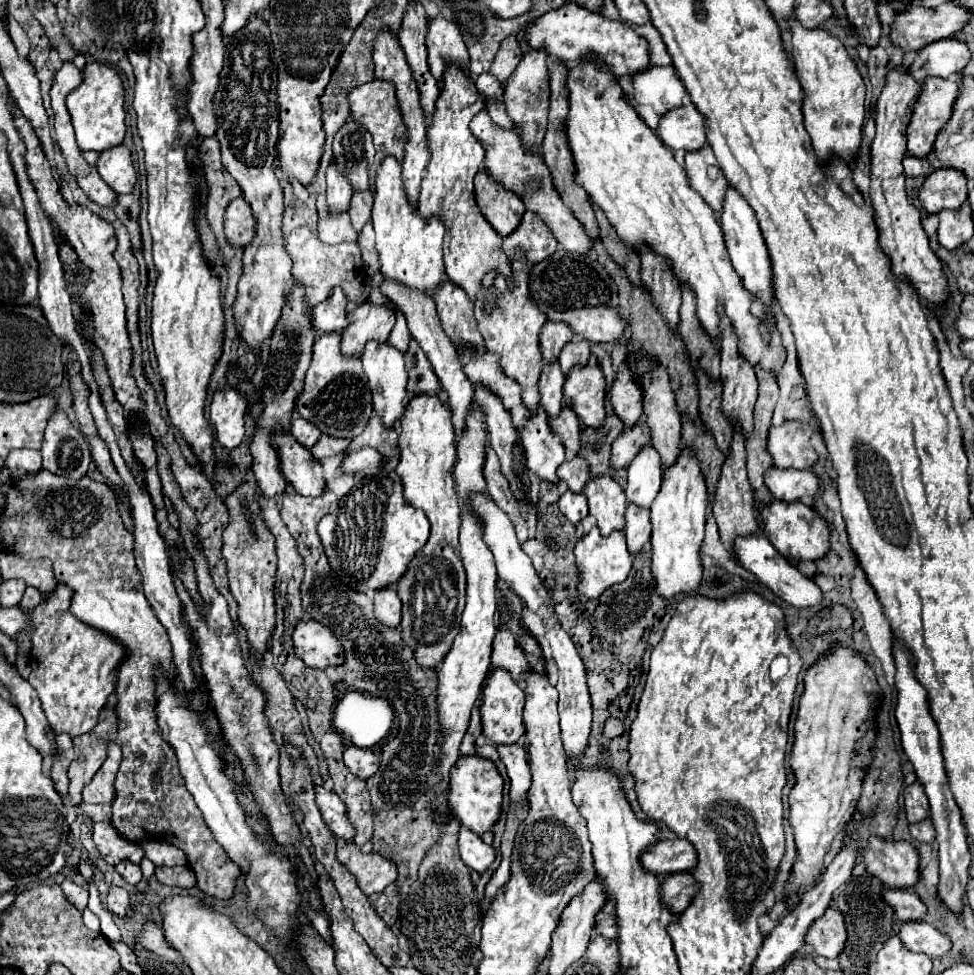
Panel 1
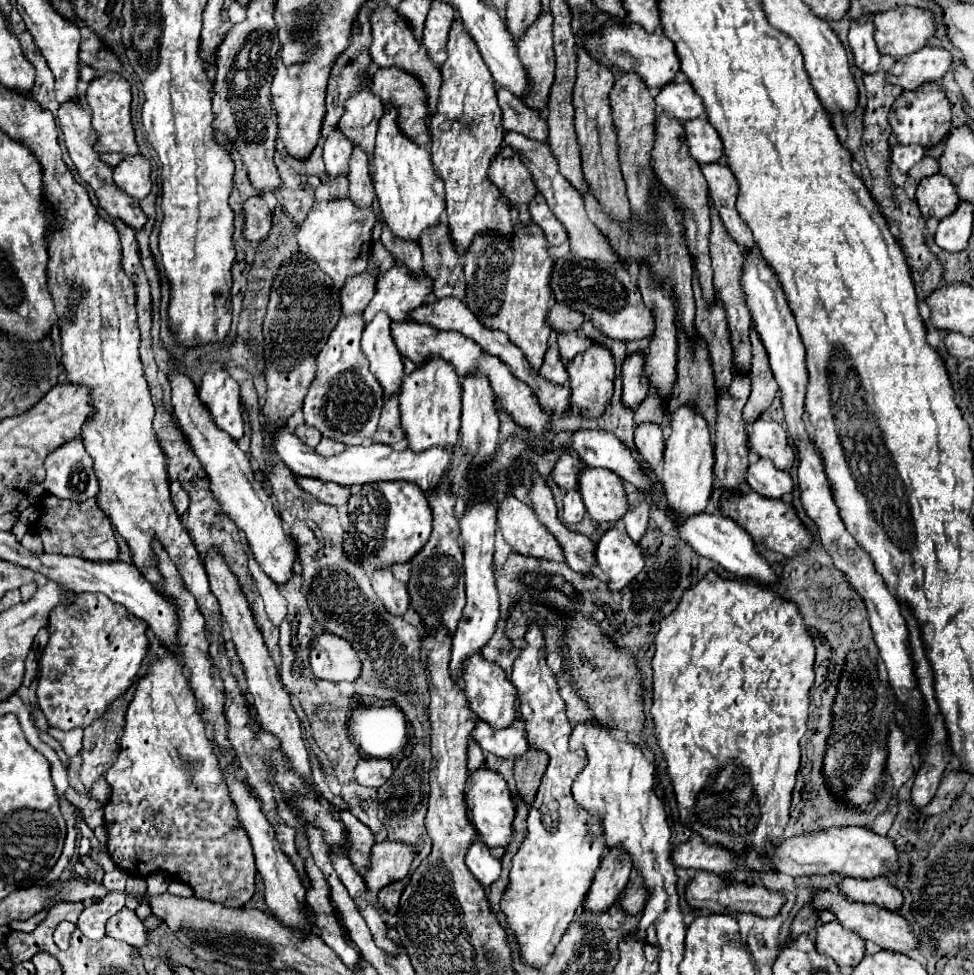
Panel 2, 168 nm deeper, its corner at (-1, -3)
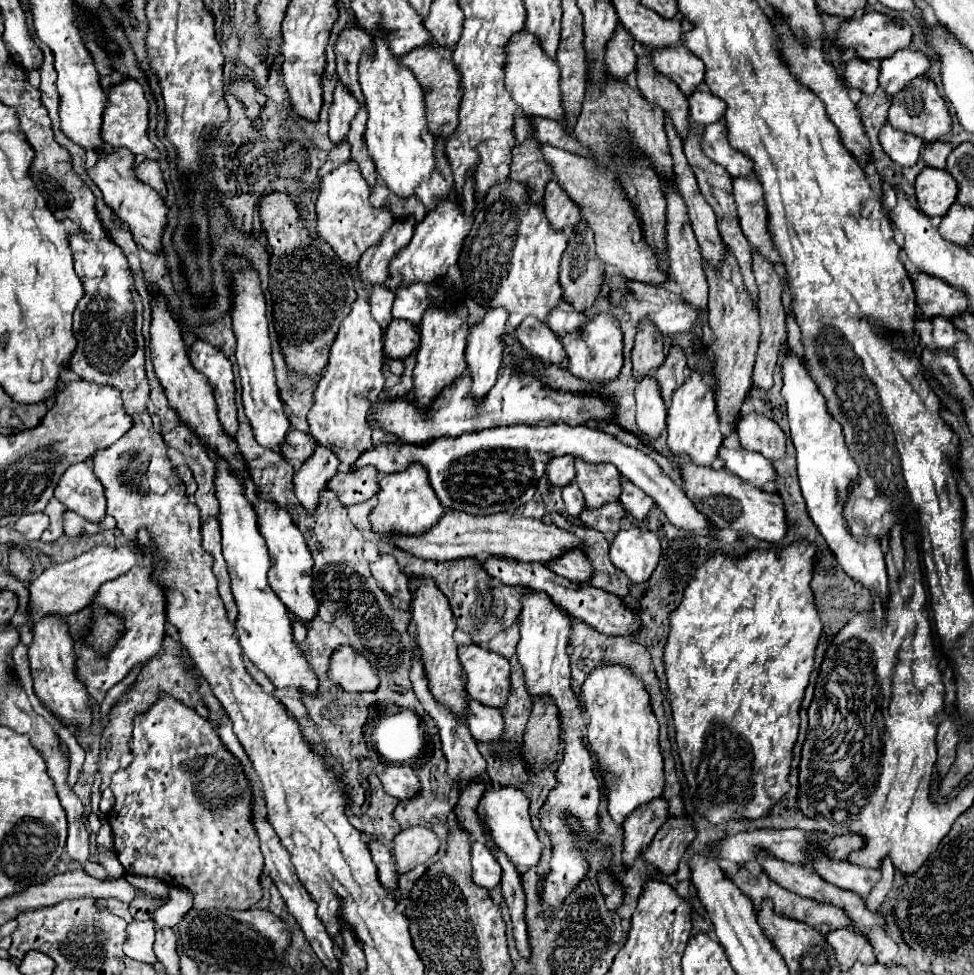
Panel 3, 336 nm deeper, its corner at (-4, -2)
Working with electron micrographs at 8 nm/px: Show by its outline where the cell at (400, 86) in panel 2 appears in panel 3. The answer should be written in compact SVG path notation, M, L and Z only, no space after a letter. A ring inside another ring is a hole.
M430 41L426 47L418 47L398 59L404 67L410 67L410 71L414 73L424 91L428 129L434 137L446 137L458 125L458 71L454 71L454 65L450 63L450 53L444 51L446 49Z

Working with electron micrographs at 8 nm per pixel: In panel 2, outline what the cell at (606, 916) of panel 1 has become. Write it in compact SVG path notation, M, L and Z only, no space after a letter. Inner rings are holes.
M631 872L631 884L625 888L623 898L621 898L621 906L627 914L637 914L643 908L643 876L639 876L639 872Z

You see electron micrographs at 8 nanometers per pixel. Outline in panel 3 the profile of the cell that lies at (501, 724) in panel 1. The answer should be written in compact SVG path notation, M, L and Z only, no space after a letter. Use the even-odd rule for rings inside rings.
M460 645L458 657L466 673L466 689L472 699L502 709L510 695L510 663L480 645Z

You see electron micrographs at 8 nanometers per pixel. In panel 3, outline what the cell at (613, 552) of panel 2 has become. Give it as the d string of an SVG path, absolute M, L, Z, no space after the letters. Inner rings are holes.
M632 527L616 533L610 545L610 561L632 583L648 581L660 559L660 541L654 533Z

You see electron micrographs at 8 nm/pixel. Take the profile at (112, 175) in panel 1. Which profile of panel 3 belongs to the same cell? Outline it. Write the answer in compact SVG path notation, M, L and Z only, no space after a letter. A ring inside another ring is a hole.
M142 161L140 165L134 167L134 177L152 187L160 197L166 197L166 185L164 185L164 179L162 179L162 171L160 171L160 165L158 161Z

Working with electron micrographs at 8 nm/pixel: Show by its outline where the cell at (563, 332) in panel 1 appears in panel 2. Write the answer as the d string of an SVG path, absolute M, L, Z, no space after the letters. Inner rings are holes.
M555 302L549 310L547 322L551 324L551 328L555 332L571 332L571 330L581 328L581 324L585 322L585 316L581 312L575 312L575 310L567 308L567 304Z

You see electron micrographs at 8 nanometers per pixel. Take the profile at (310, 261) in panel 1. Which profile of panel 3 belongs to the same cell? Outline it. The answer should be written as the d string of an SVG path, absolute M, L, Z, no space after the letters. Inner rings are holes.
M354 161L334 169L320 181L320 195L316 203L316 233L320 241L328 243L334 249L348 271L358 267L362 253L378 243L394 223L394 219L390 219L386 211L374 209L368 197L370 187L366 187L366 181L362 179L358 167L354 167Z

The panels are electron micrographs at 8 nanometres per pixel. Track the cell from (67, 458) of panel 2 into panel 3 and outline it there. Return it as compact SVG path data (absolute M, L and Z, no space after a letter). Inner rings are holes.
M90 461L70 465L60 477L54 497L66 505L66 509L78 513L86 521L98 523L106 513L104 487L96 479Z

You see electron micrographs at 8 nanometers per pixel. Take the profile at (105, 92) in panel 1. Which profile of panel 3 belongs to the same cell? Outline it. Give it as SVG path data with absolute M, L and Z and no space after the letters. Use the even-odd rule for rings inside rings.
M124 79L122 83L116 83L108 89L108 101L102 115L102 139L110 147L126 147L134 155L142 153L146 159L158 159L158 149L148 139L148 101L144 97L144 89L136 79Z

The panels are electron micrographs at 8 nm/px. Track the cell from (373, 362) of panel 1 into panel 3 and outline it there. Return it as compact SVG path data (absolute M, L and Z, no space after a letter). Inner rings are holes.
M384 285L372 287L372 295L370 295L370 307L372 307L372 317L374 321L386 331L386 327L392 321L392 303L394 303L394 295L390 295L390 291L386 291Z

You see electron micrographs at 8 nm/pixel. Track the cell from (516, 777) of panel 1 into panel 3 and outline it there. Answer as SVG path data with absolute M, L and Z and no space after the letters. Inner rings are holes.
M474 699L468 701L468 729L480 743L498 743L504 735L502 713Z

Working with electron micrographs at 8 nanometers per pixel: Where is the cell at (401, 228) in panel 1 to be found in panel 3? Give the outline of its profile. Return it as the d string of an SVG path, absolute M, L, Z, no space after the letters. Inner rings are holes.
M382 37L374 39L374 51L374 57L364 53L360 59L360 85L368 103L368 155L376 165L378 179L384 181L388 191L408 199L434 171L434 137L426 127L424 95L414 75L398 63Z

